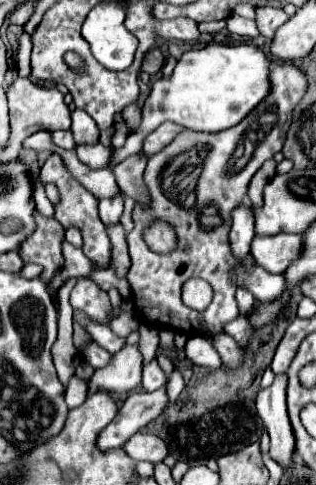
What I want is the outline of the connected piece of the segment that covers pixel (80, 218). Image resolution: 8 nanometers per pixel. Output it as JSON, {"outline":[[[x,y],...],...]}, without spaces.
{"outline":[[[53,153],[45,165],[41,167],[41,181],[47,183],[55,183],[59,189],[59,203],[55,205],[55,217],[63,227],[77,227],[83,235],[83,253],[97,265],[97,269],[109,269],[111,267],[111,243],[107,237],[107,229],[99,219],[97,213],[97,197],[91,195],[77,179],[73,179],[73,175],[69,173],[69,169],[65,167],[65,163]]]}

